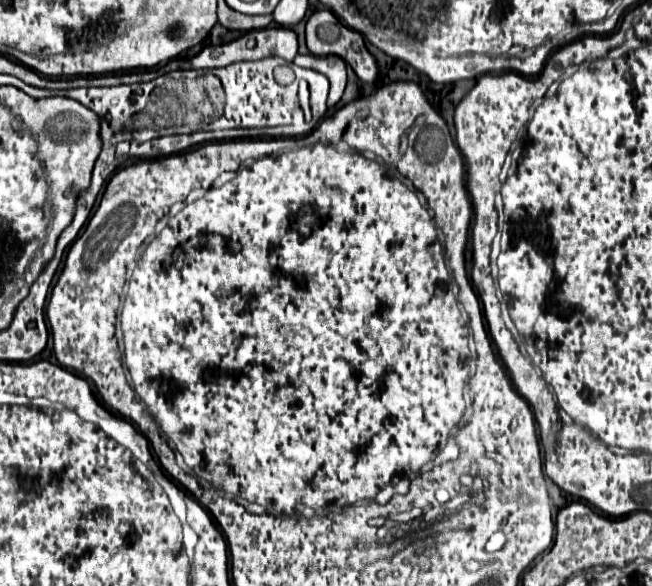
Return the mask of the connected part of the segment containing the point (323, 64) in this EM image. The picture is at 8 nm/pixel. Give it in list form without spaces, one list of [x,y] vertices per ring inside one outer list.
[[[296,55],[294,63],[300,67],[306,67],[306,69],[314,69],[328,77],[328,81],[330,81],[328,107],[334,107],[340,101],[344,87],[346,87],[346,63],[340,57],[336,57],[336,55],[328,55],[328,57]]]

